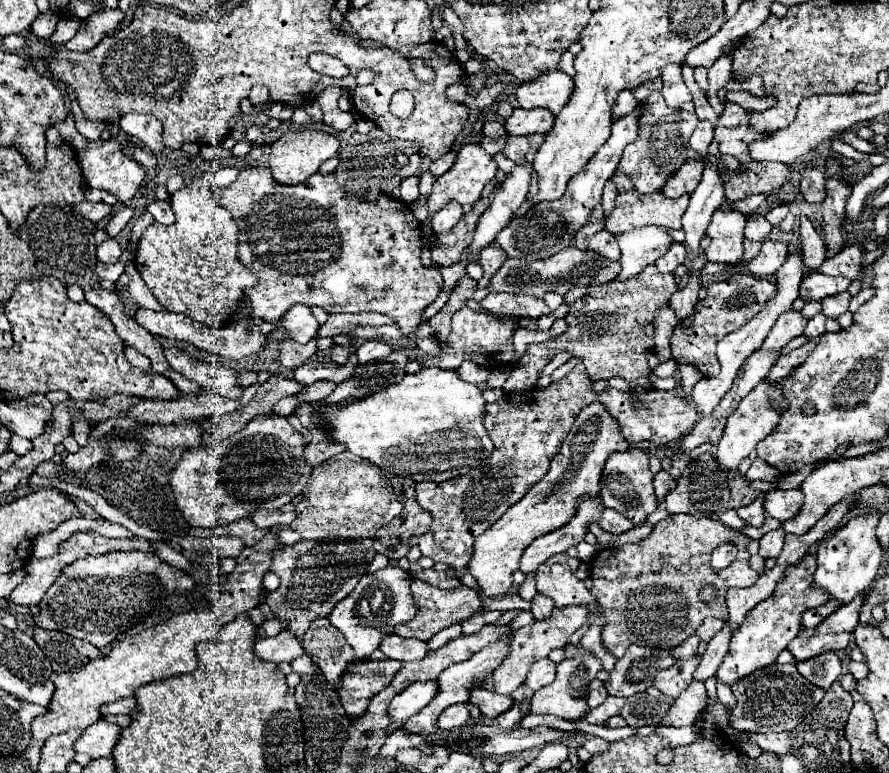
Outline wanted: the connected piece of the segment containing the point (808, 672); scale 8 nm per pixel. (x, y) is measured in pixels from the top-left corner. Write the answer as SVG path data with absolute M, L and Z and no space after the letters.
M822 652L814 658L808 658L806 662L796 662L798 672L812 684L828 690L834 680L842 674L842 664L836 656L836 652Z

